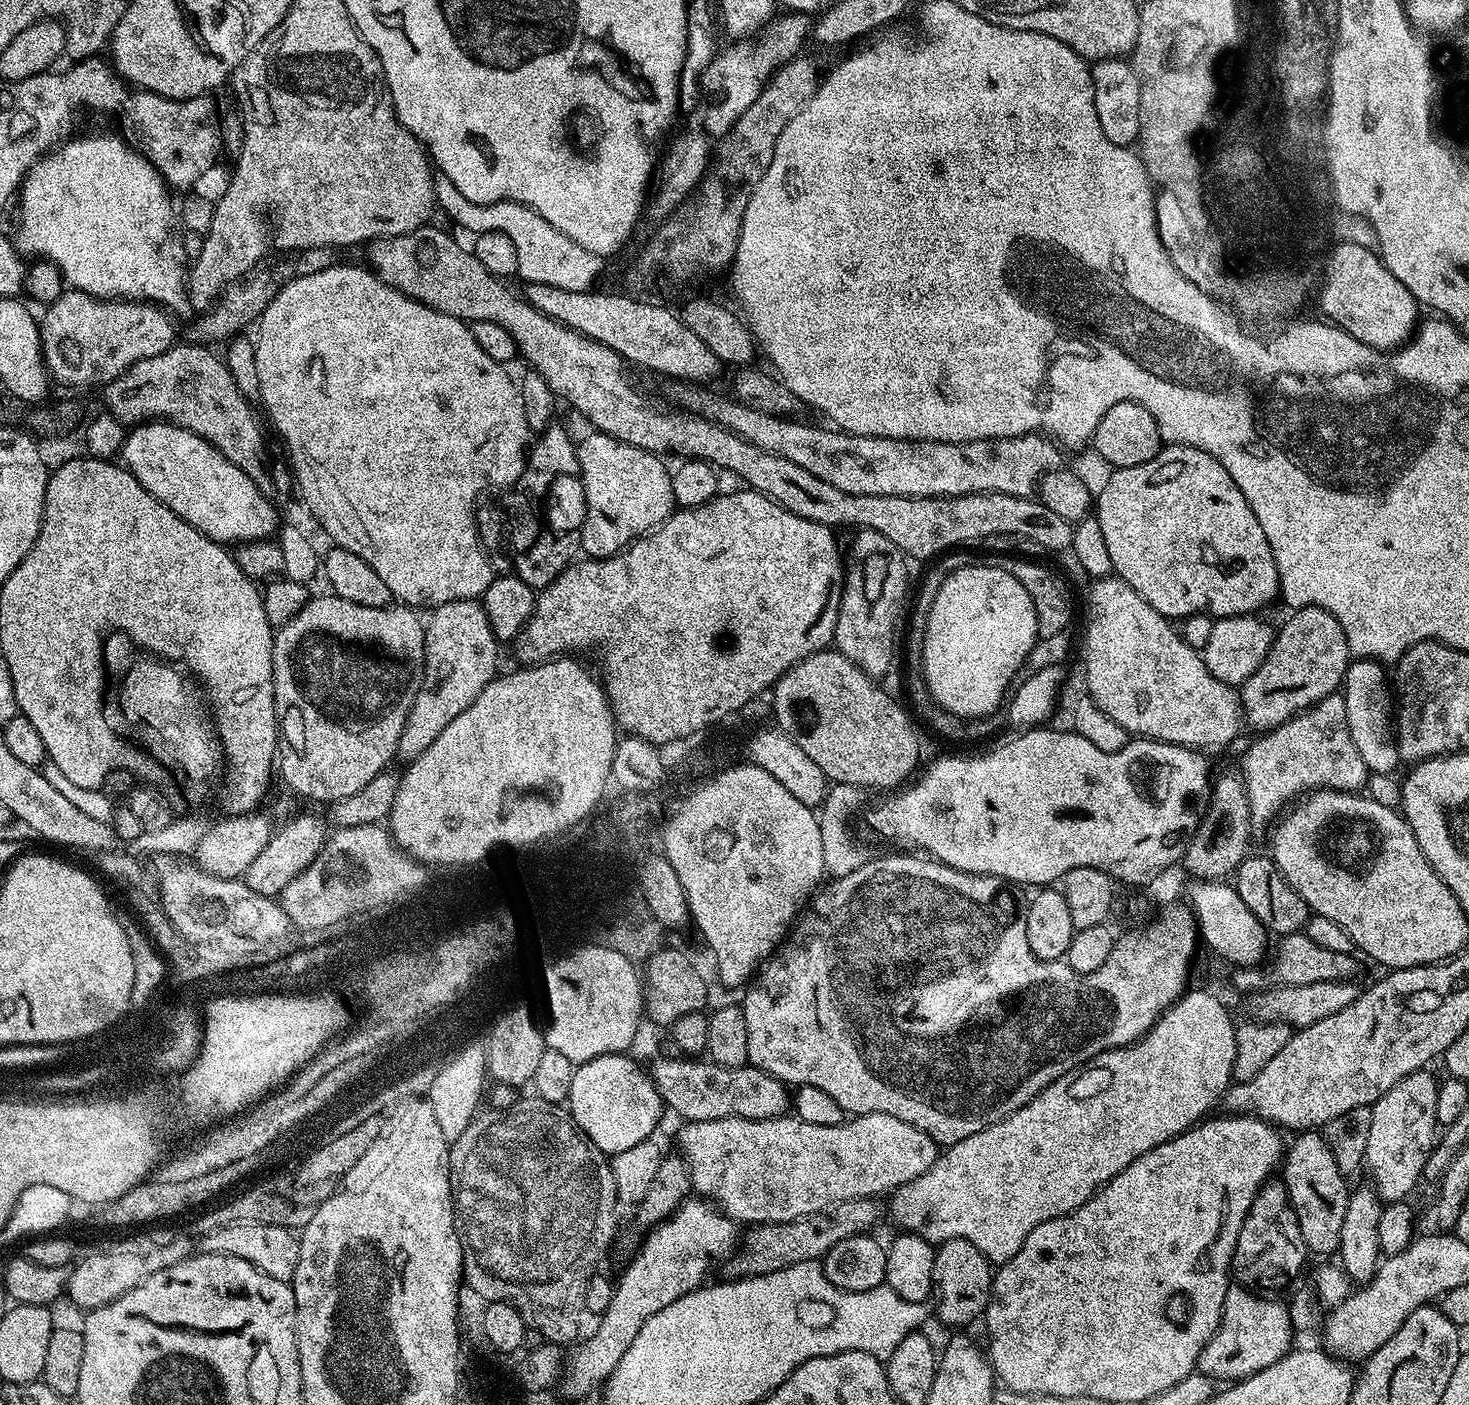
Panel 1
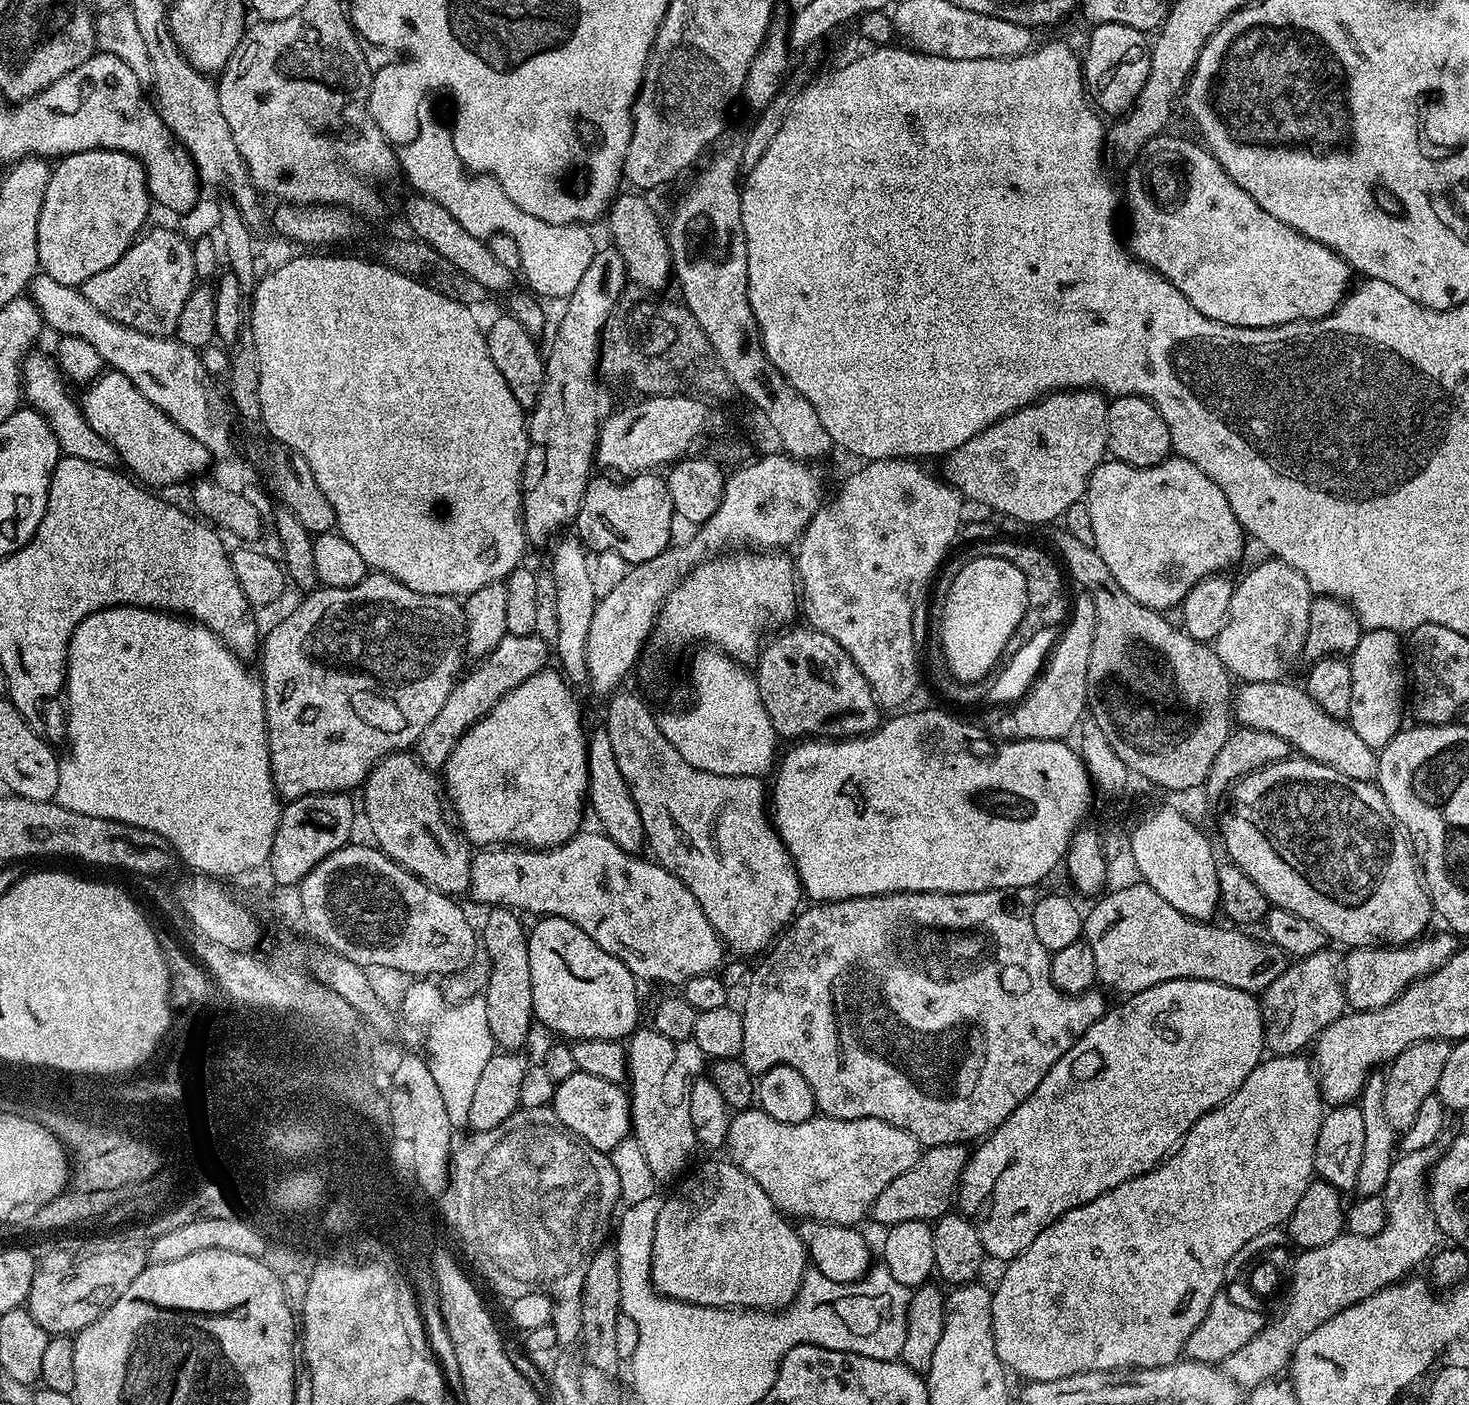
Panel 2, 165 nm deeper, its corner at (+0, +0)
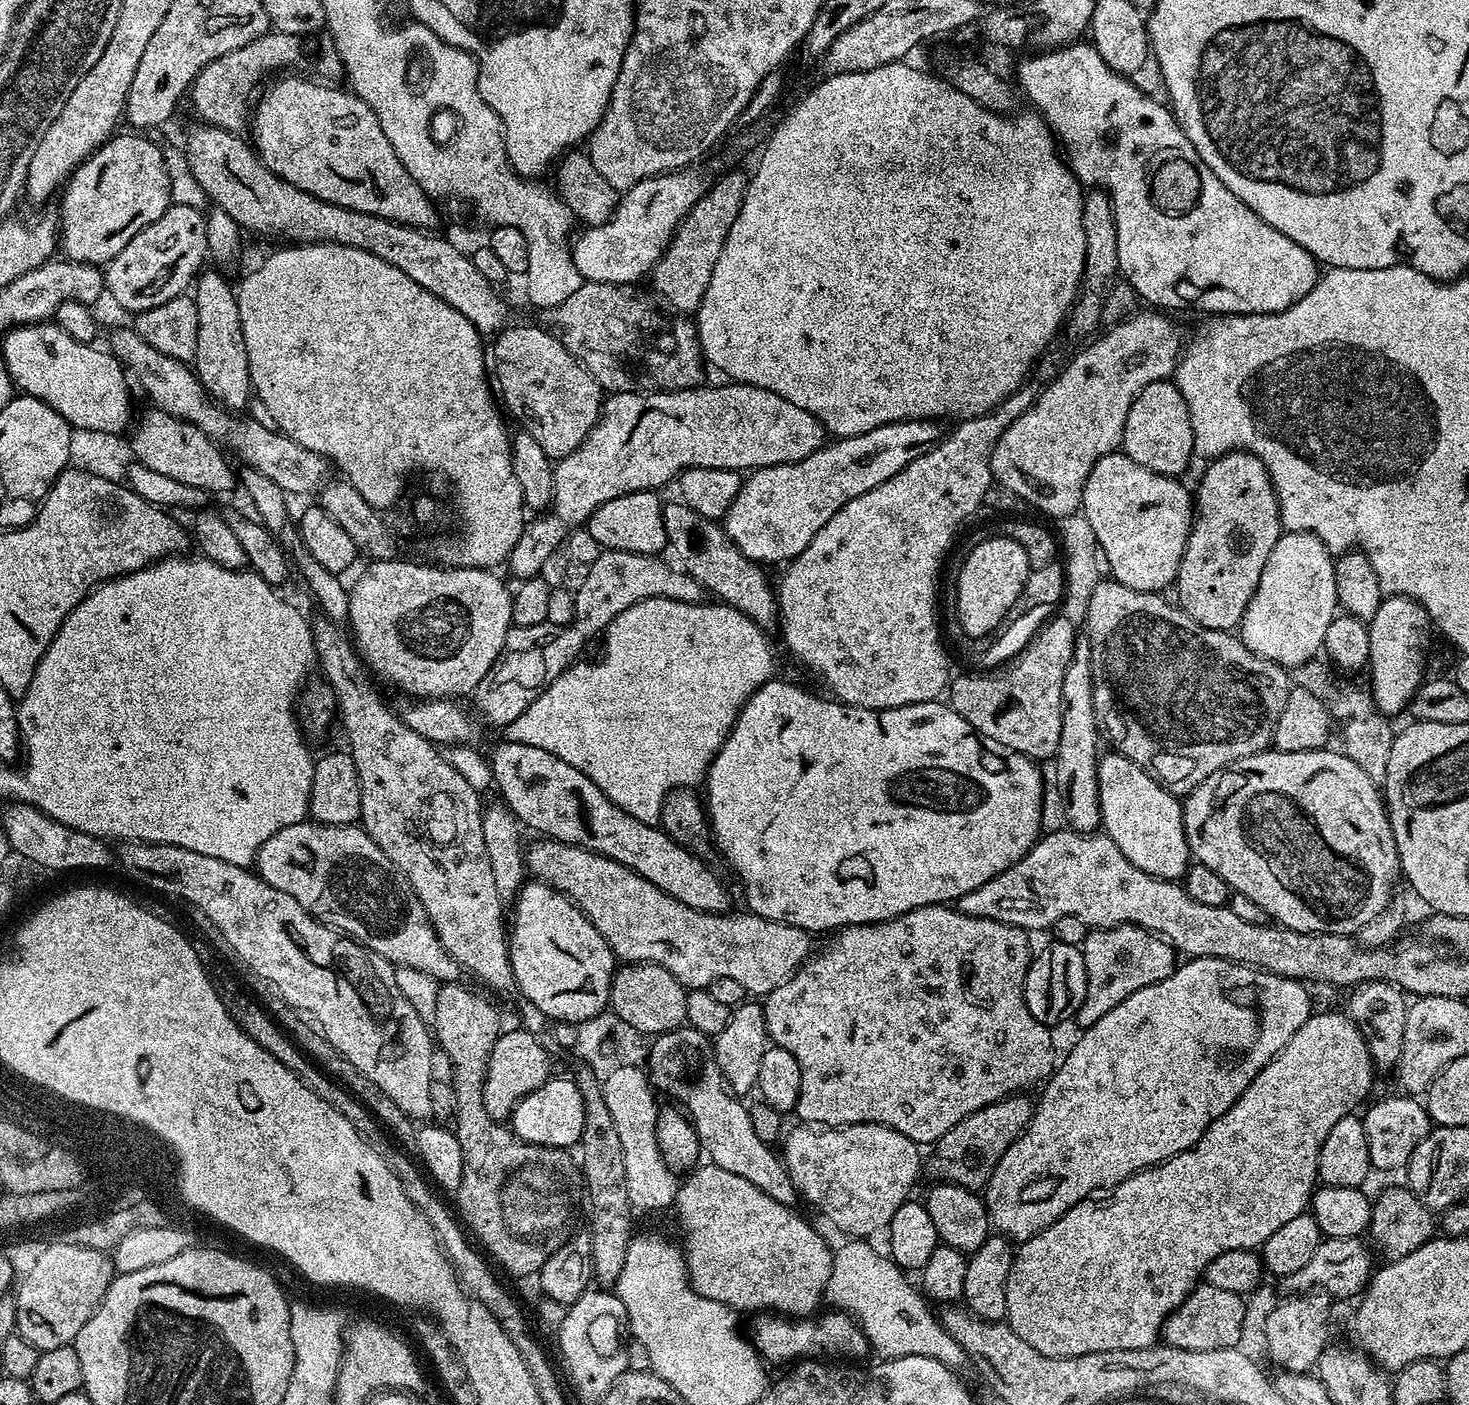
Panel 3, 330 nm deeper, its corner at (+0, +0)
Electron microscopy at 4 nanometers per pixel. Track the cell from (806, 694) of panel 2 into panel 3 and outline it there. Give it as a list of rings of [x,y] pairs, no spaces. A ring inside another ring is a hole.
[[[670,502],[664,504],[664,525],[668,535],[668,543],[671,551],[676,551],[676,556],[681,560],[683,571],[689,572],[692,577],[700,583],[701,589],[716,592],[715,599],[726,603],[732,608],[737,608],[742,614],[746,614],[756,623],[759,628],[771,629],[778,620],[778,596],[768,585],[768,578],[764,574],[765,569],[757,564],[755,560],[748,560],[746,554],[740,552],[740,548],[717,521],[708,520],[702,514],[698,514],[686,503]]]

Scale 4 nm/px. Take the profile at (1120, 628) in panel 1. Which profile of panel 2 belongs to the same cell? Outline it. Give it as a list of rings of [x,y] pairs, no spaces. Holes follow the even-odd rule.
[[[1283,679],[1267,680],[1266,682],[1244,682],[1235,689],[1230,701],[1230,711],[1235,723],[1242,728],[1253,728],[1254,730],[1266,730],[1270,734],[1278,734],[1278,738],[1287,740],[1293,749],[1296,748],[1301,757],[1313,760],[1319,764],[1330,766],[1330,770],[1338,770],[1338,774],[1346,774],[1346,778],[1354,778],[1358,782],[1372,782],[1376,780],[1380,758],[1377,749],[1371,748],[1358,738],[1348,722],[1339,716],[1326,714],[1314,698],[1303,687],[1296,684],[1284,684]]]

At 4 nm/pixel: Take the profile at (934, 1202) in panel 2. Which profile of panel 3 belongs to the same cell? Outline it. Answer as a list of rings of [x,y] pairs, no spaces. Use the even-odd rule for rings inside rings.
[[[1013,1094],[962,1118],[958,1126],[946,1130],[946,1134],[931,1145],[932,1161],[929,1164],[927,1161],[927,1171],[929,1168],[937,1176],[935,1179],[945,1184],[983,1189],[1002,1154],[1006,1154],[1006,1150],[1022,1135],[1032,1117],[1034,1104],[1026,1097],[1024,1094]]]

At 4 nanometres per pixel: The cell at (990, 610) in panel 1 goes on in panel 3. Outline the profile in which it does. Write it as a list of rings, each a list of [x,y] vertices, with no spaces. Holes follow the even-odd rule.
[[[991,536],[986,542],[971,545],[968,557],[956,580],[954,605],[957,618],[967,637],[992,636],[1002,622],[1003,615],[1014,605],[1030,571],[1026,550],[1010,538]]]

